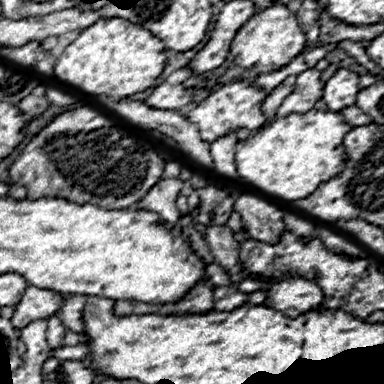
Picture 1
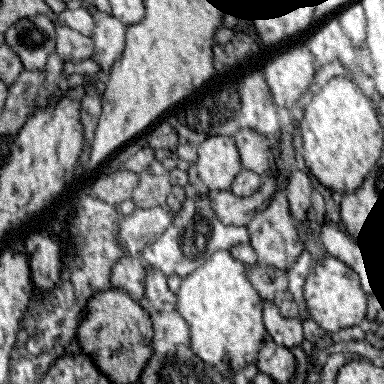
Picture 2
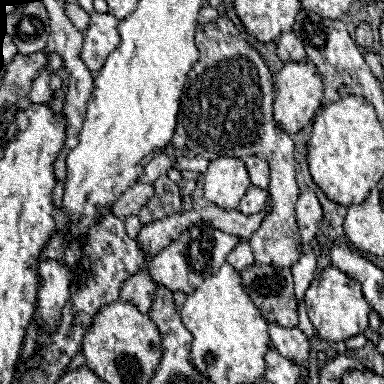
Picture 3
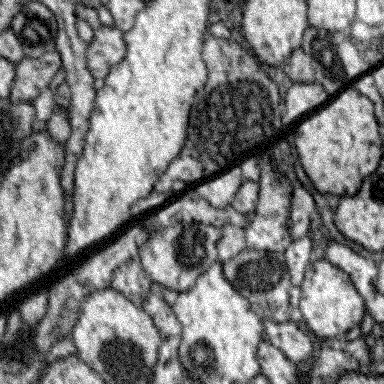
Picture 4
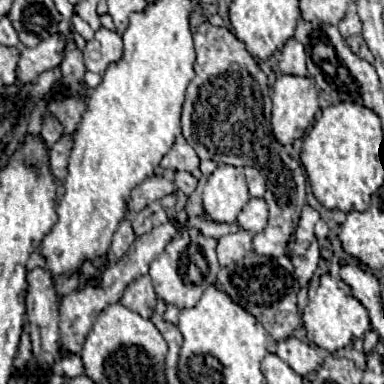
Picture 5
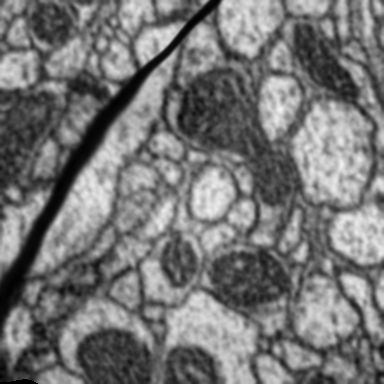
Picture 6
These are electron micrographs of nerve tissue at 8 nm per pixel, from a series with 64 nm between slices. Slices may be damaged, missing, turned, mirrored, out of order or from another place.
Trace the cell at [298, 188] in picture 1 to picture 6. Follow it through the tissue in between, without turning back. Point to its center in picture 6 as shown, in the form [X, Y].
[203, 324]

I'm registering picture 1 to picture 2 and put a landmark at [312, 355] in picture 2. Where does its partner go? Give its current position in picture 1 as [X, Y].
[334, 55]

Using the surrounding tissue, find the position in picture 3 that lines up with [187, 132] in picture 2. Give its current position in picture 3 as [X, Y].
[197, 146]

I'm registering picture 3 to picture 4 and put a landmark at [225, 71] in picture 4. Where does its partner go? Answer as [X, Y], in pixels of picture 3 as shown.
[215, 55]

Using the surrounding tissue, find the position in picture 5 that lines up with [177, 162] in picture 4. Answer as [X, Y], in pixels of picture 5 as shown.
[170, 151]

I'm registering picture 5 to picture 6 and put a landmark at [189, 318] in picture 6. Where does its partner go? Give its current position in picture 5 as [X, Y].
[201, 326]

